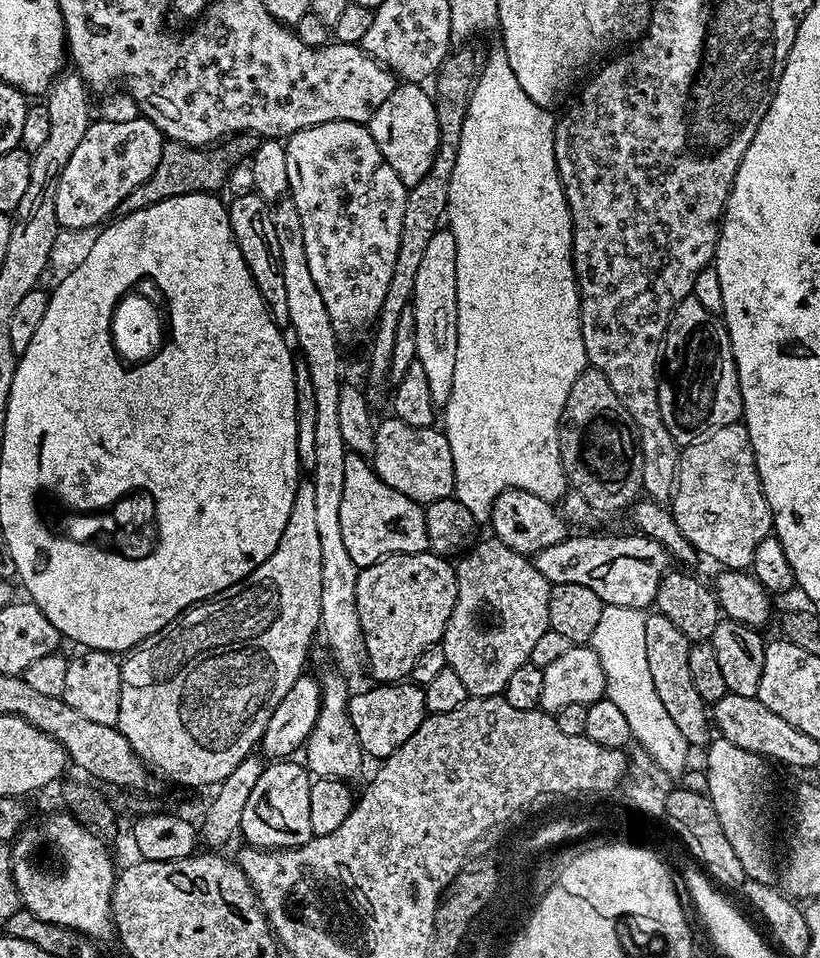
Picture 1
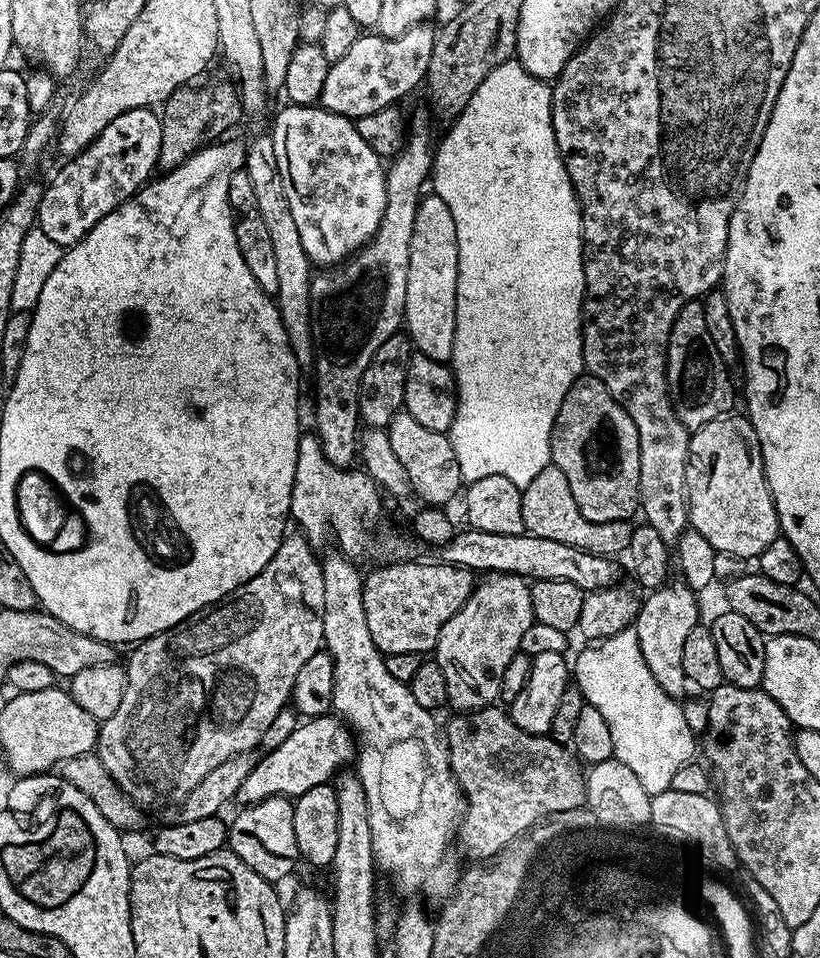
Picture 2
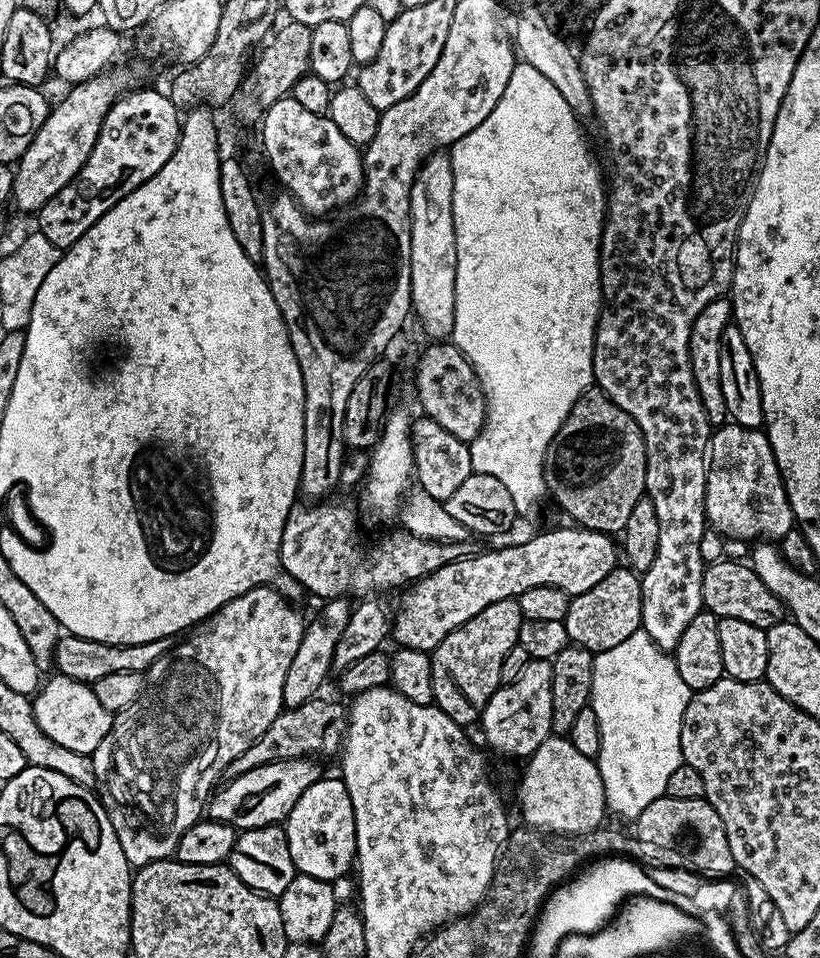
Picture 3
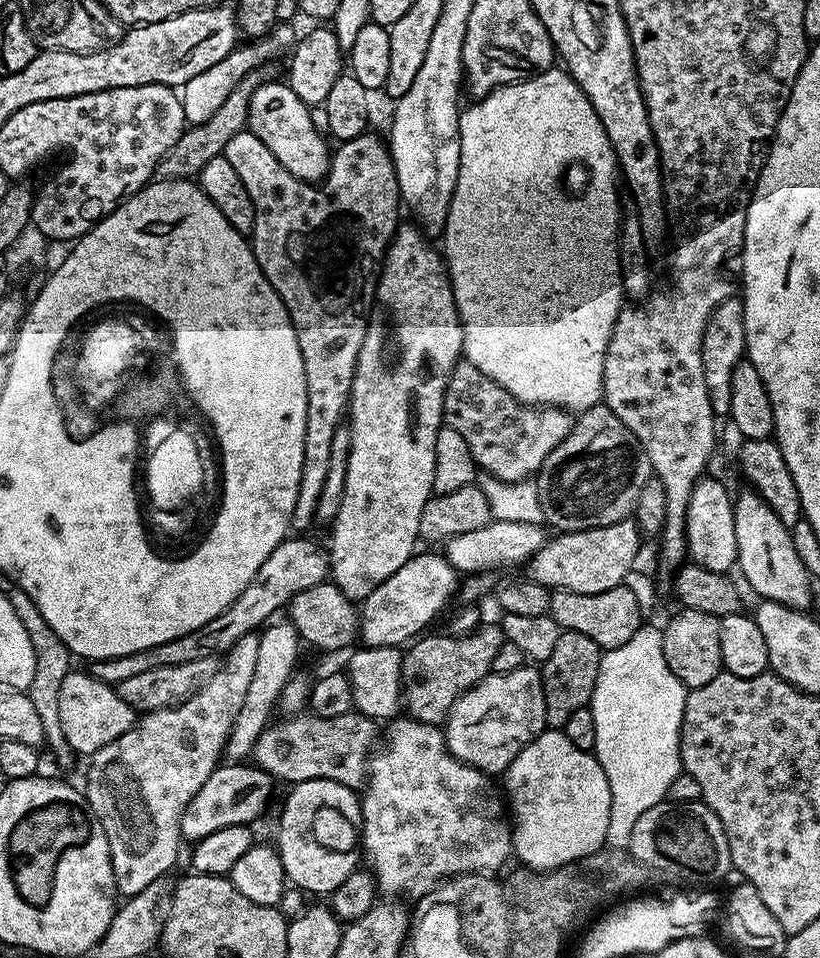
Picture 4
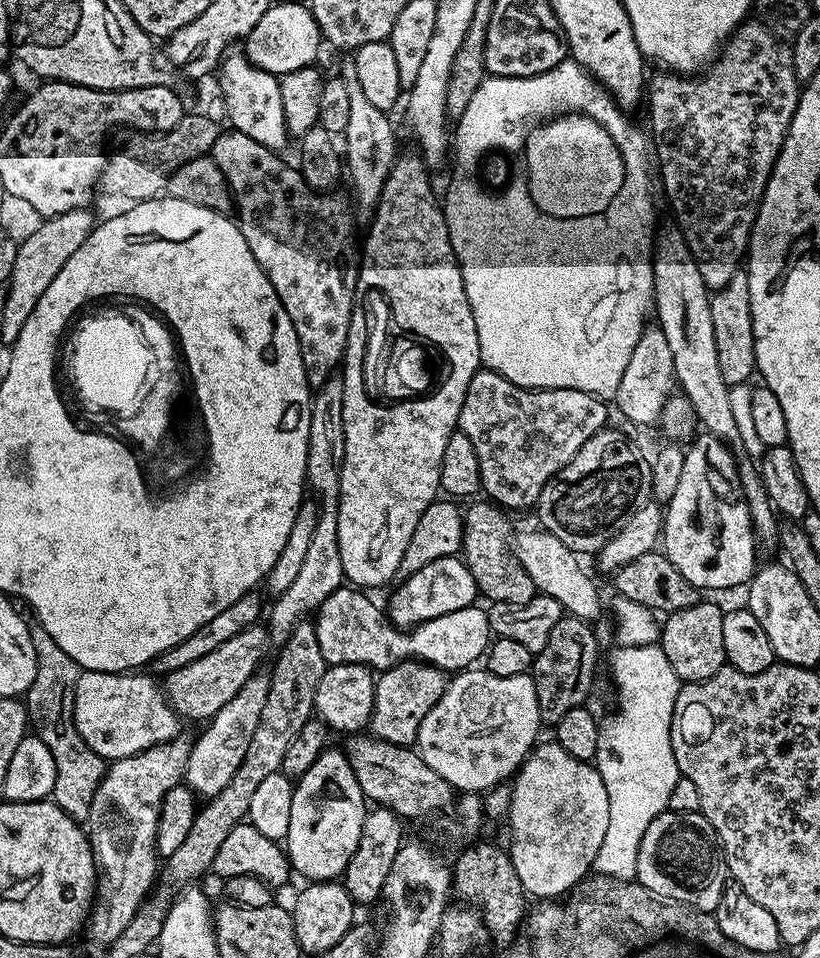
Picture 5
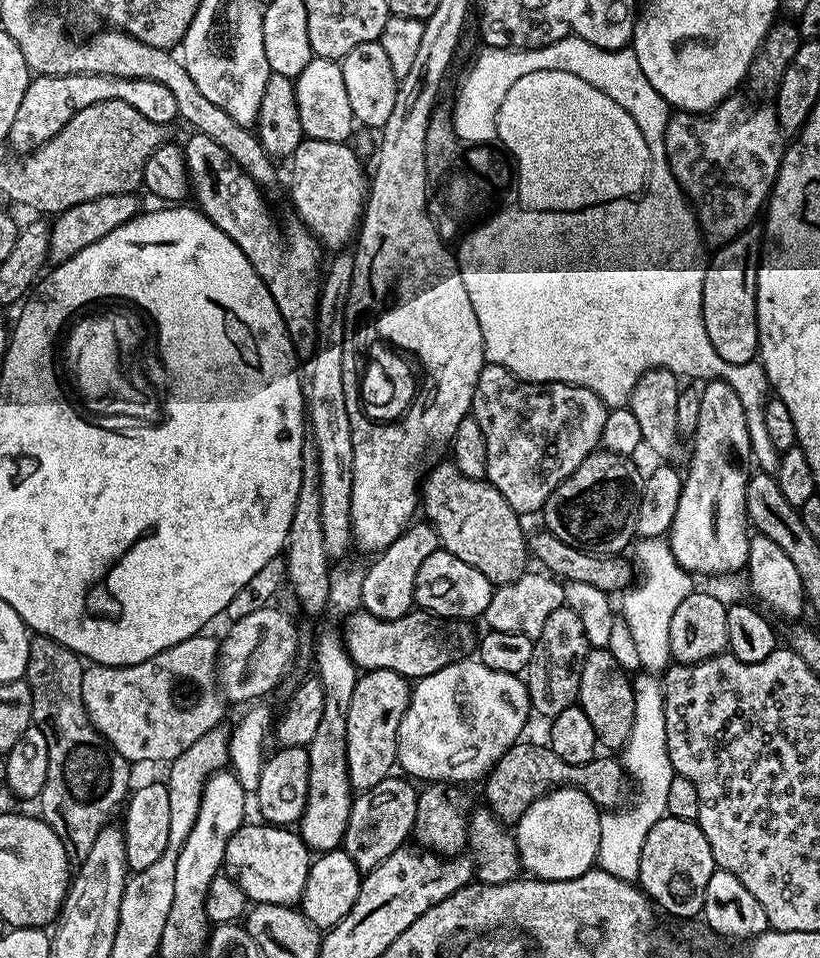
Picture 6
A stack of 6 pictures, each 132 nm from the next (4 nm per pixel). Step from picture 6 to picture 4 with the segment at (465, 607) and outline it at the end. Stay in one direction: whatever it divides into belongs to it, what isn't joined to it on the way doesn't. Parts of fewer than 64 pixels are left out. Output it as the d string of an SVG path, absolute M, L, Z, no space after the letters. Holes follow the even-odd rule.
M422 552L412 555L359 605L358 632L360 636L364 635L368 639L365 641L378 642L382 647L400 648L407 645L425 631L423 628L447 606L448 599L455 592L457 595L458 573L448 561L447 555L435 556L432 552Z

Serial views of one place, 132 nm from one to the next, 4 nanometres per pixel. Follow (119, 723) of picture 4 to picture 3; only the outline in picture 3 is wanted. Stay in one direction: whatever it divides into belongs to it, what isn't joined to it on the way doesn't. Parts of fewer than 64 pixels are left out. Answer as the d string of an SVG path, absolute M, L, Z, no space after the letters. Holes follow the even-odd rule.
M59 674L52 675L43 681L42 687L35 693L31 716L38 722L46 738L54 738L54 742L58 742L58 746L66 746L66 750L78 750L78 754L91 756L94 750L98 750L98 742L102 742L102 738L106 738L111 730L113 713L98 702L91 684Z

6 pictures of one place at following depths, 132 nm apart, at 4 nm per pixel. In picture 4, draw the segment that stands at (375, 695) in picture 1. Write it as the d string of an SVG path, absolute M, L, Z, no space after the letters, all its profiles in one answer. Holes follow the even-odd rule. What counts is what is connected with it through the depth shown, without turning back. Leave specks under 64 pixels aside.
M224 762L217 766L202 782L202 790L194 794L180 823L180 834L185 841L195 842L206 838L214 830L239 824L248 826L264 812L272 796L273 777L248 762ZM249 764L249 765L248 765Z

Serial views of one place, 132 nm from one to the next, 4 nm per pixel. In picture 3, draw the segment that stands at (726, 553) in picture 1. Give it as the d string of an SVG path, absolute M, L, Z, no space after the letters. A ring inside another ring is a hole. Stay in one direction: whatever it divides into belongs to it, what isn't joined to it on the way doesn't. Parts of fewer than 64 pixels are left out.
M725 422L713 431L708 453L704 513L708 515L708 524L729 541L756 542L767 538L779 542L792 529L792 507L767 431L731 422Z

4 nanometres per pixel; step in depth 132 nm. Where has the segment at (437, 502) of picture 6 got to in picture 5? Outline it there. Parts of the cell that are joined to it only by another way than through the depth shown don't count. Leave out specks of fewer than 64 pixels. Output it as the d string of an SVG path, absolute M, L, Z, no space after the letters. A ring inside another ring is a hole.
M480 498L469 508L463 509L464 513L464 546L462 549L462 559L467 564L470 574L476 583L476 591L481 597L485 596L485 601L497 604L498 602L510 602L511 604L521 604L530 602L538 595L534 581L530 579L530 574L518 562L518 558L512 552L510 541L514 536L514 527L508 521L509 513L501 510L497 505L489 502L487 499Z

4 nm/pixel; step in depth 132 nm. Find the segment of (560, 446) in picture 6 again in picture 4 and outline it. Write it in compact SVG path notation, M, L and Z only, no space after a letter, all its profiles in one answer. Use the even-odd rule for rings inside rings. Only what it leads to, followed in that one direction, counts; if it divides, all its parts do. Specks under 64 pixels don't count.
M461 359L450 374L444 395L444 424L462 434L477 469L507 484L535 477L546 458L570 434L573 423L573 413L563 408L529 406L514 398L510 390L498 386L469 360Z

